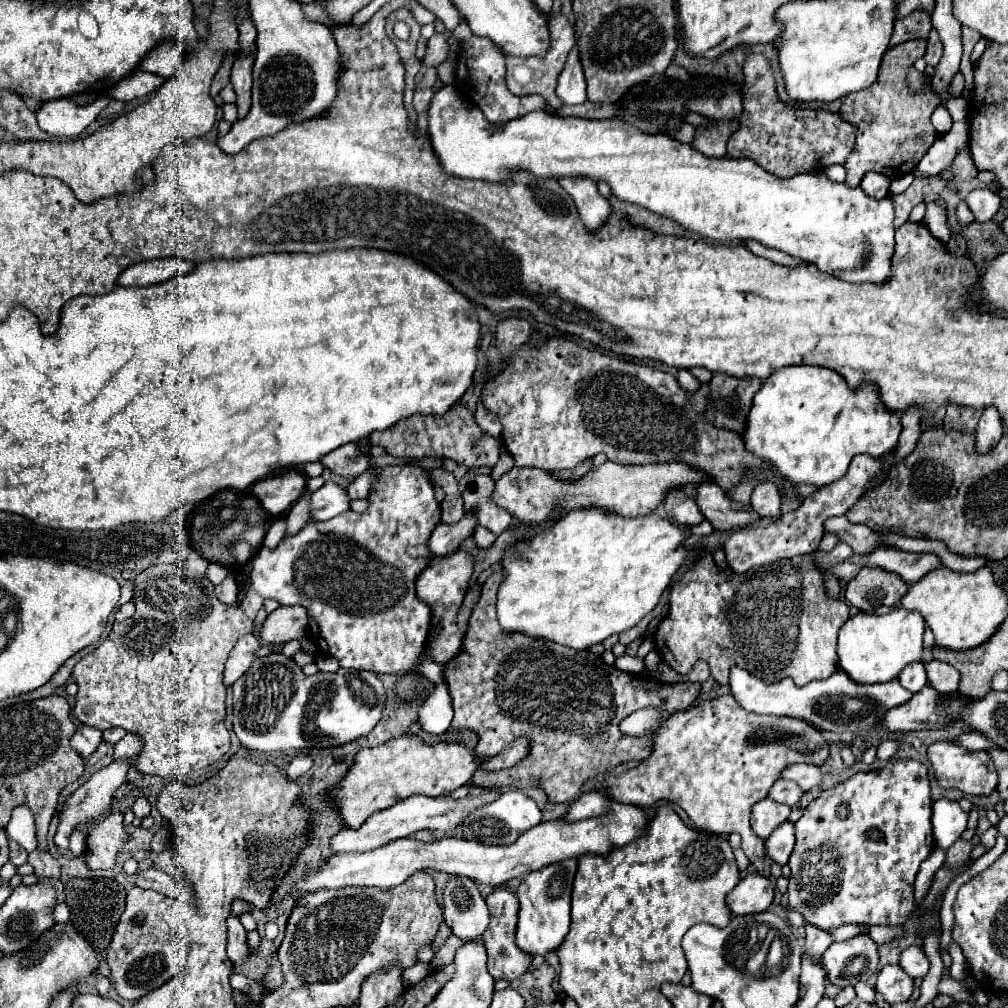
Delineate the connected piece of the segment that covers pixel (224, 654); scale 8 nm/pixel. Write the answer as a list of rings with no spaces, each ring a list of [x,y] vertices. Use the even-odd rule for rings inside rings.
[[[154,565],[144,569],[142,573],[136,575],[134,585],[132,585],[132,601],[136,605],[134,615],[120,623],[114,625],[110,635],[106,637],[106,641],[94,649],[92,653],[88,653],[84,659],[80,659],[74,665],[72,677],[78,683],[78,695],[76,695],[76,705],[74,705],[74,715],[80,723],[84,725],[92,725],[98,729],[108,729],[108,727],[124,727],[126,731],[134,731],[138,735],[142,735],[144,739],[144,751],[136,757],[134,767],[138,767],[142,773],[148,775],[158,775],[158,777],[168,777],[168,775],[186,775],[190,771],[196,769],[204,769],[214,765],[228,749],[230,749],[230,735],[228,729],[224,725],[224,717],[226,717],[226,707],[224,707],[224,699],[226,699],[226,687],[224,687],[224,663],[228,659],[228,653],[232,651],[234,643],[252,633],[254,631],[254,621],[250,617],[246,617],[246,613],[240,609],[240,605],[224,605],[220,603],[214,593],[212,593],[212,585],[210,581],[206,581],[206,577],[194,569],[188,569],[184,565]]]

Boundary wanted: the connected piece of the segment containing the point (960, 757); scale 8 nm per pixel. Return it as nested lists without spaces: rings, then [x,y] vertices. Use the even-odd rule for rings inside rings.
[[[938,741],[928,747],[928,761],[934,767],[934,777],[944,789],[960,789],[968,795],[988,795],[996,789],[996,771],[992,769],[992,761],[988,751],[968,751],[964,747],[952,745],[950,741]]]

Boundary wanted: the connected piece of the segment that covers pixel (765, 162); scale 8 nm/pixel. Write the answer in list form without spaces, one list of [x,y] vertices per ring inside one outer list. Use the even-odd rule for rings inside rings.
[[[750,55],[744,63],[744,73],[744,113],[740,119],[740,129],[734,131],[726,143],[728,159],[752,159],[762,169],[782,179],[794,177],[798,173],[822,171],[836,163],[846,163],[854,149],[856,125],[844,121],[840,113],[808,111],[780,101],[774,89],[772,71],[762,55]]]

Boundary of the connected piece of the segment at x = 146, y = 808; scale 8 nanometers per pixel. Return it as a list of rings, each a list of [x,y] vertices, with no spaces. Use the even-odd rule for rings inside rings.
[[[136,797],[132,811],[134,811],[134,815],[140,817],[140,819],[144,819],[146,815],[150,815],[150,803],[148,803],[148,799],[146,799],[146,797]]]

